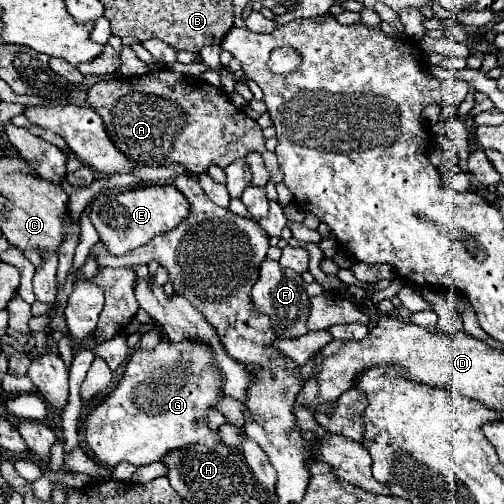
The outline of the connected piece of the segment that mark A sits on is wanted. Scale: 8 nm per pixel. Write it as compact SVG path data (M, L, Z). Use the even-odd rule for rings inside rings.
M156 70L156 72L148 72L148 74L144 74L144 76L136 76L136 78L116 78L116 80L110 80L110 82L98 82L98 84L94 84L90 90L88 90L88 102L90 102L90 106L92 106L92 110L96 110L100 116L102 116L102 120L104 120L104 124L106 124L106 130L108 130L108 136L112 138L112 142L116 144L116 148L120 148L132 162L136 162L138 166L168 166L168 164L184 164L190 172L194 172L194 174L204 174L204 172L208 172L208 168L210 168L210 164L216 164L216 166L220 166L220 168L226 168L228 164L232 164L234 160L238 160L238 158L246 158L250 152L258 152L258 154L262 154L264 156L264 162L266 162L266 168L268 168L268 172L270 172L270 182L274 182L274 184L280 184L282 180L284 180L284 176L282 176L282 172L280 172L280 168L278 168L278 162L276 162L276 154L274 152L268 152L266 150L266 146L264 146L264 136L262 136L262 128L258 126L258 122L256 120L252 120L252 118L248 118L240 108L236 108L230 100L228 100L228 94L224 92L224 90L220 90L220 88L216 88L216 86L212 86L212 84L204 84L204 80L202 78L196 78L196 76L186 76L186 74L176 74L176 72L172 72L172 70Z

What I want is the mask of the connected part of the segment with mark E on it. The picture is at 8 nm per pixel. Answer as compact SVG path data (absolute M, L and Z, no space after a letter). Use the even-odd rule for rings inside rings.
M150 186L140 190L128 190L116 196L98 196L90 204L90 220L104 246L110 250L110 254L116 256L124 256L126 252L148 244L154 236L176 228L188 216L190 204L186 196L174 186Z

